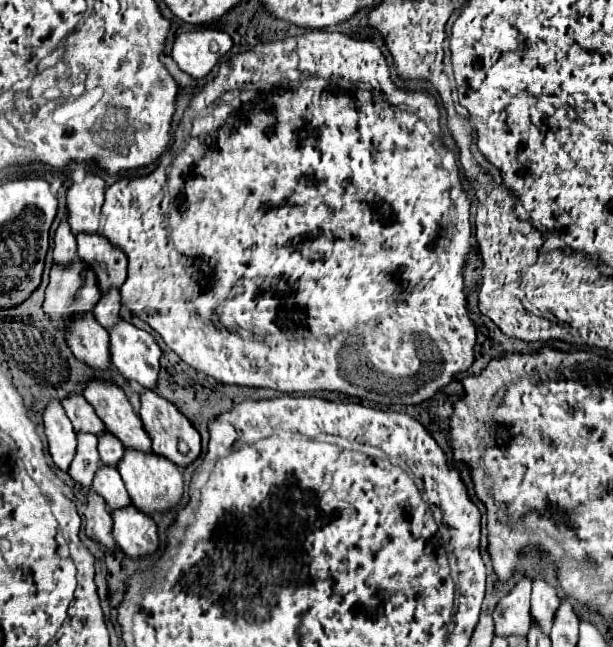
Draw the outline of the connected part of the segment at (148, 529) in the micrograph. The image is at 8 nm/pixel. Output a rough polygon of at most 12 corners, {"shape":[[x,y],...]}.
{"shape":[[134,504],[116,508],[112,536],[124,554],[158,548],[158,530]]}

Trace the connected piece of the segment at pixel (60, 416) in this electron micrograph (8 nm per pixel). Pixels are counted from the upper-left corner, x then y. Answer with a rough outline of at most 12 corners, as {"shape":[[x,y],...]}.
{"shape":[[58,398],[44,410],[44,434],[54,464],[68,470],[76,432]]}

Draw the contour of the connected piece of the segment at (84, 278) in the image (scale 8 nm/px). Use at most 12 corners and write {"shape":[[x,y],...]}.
{"shape":[[86,262],[54,264],[44,310],[54,326],[98,302]]}

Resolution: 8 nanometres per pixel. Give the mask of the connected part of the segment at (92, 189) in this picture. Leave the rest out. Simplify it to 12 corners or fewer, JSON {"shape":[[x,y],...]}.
{"shape":[[88,172],[70,186],[74,234],[98,230],[104,178]]}

